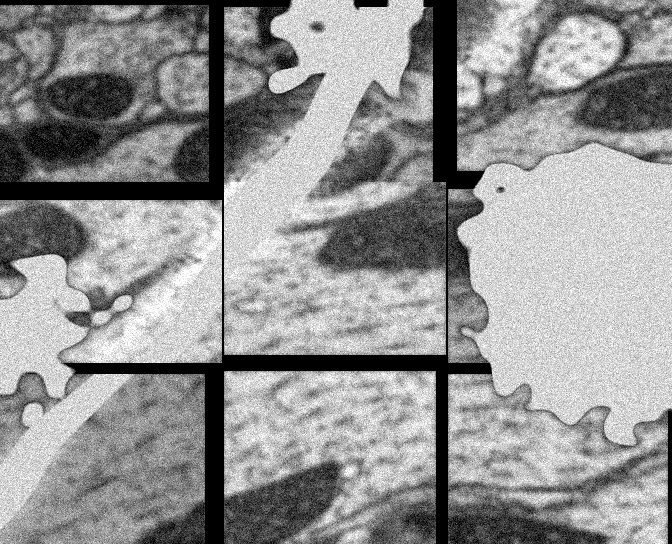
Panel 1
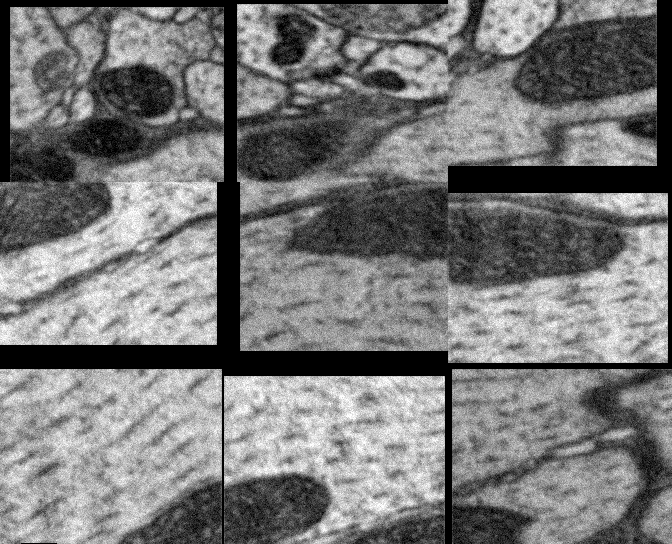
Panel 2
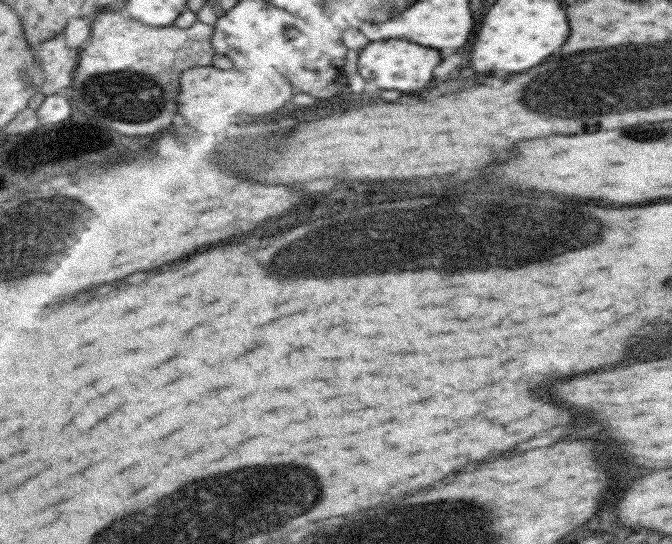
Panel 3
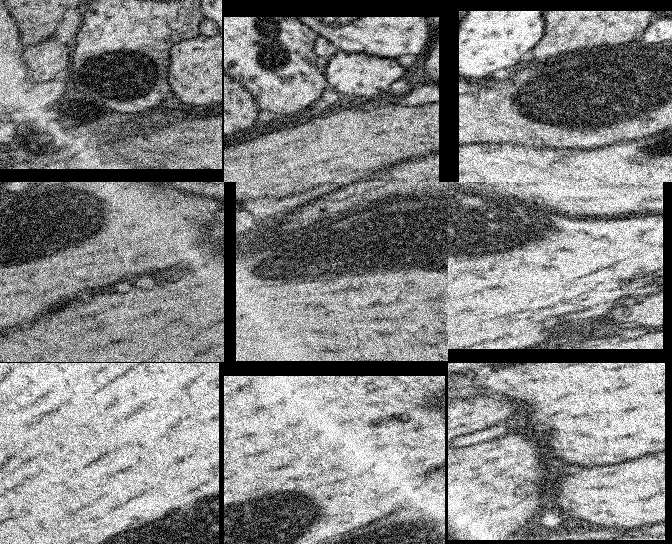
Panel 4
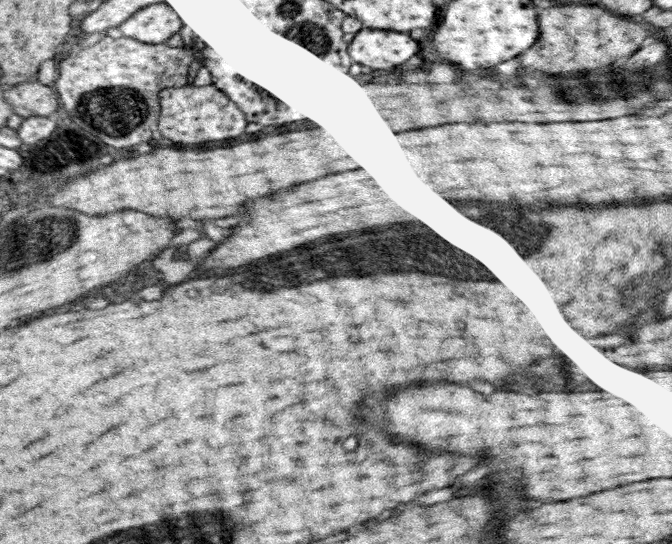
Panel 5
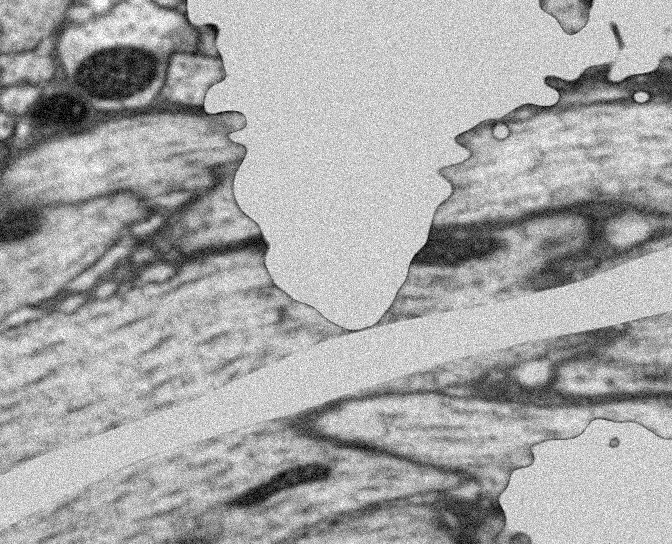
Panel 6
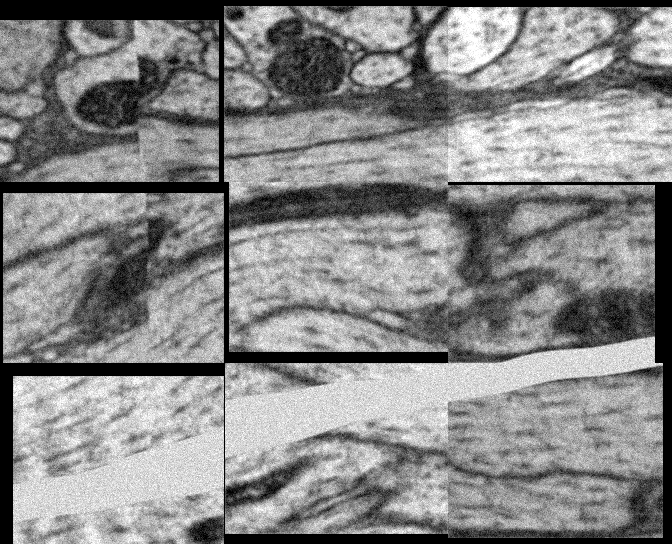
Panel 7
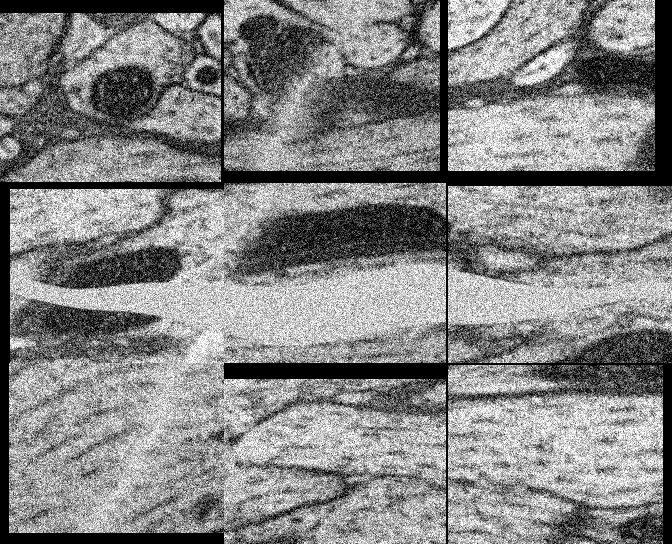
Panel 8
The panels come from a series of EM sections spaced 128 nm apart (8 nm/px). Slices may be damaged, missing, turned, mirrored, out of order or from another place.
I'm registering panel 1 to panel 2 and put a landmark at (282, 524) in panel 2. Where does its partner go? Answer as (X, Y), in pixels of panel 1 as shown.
(290, 523)

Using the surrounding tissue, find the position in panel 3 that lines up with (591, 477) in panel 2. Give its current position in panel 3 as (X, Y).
(606, 460)

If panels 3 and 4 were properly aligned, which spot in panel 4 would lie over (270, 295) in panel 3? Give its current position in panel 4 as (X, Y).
(266, 291)

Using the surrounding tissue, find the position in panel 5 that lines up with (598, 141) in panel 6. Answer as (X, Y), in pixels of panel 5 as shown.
(630, 152)

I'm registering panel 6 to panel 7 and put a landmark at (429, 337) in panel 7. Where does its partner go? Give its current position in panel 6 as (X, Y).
(443, 397)

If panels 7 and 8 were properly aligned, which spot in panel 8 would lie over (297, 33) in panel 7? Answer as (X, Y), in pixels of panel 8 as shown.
(276, 24)

